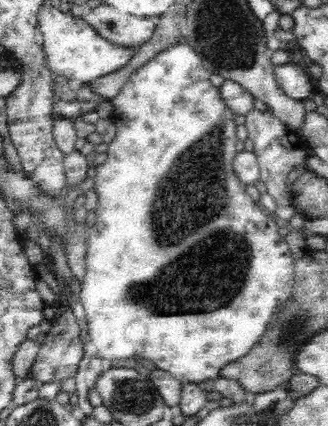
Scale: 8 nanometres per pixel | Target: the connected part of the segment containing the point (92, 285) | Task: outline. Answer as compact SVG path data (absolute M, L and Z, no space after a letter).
M187 40L187 43L165 48L154 55L153 59L135 68L122 85L121 91L110 100L113 112L107 119L117 127L117 135L109 143L107 158L96 167L96 176L93 178L93 188L97 193L97 218L88 231L86 274L79 292L89 327L89 339L97 348L97 356L103 359L105 366L114 360L141 358L153 362L155 368L167 371L182 384L215 381L227 365L248 355L269 327L268 323L278 305L292 294L294 287L295 257L286 239L277 232L279 226L275 219L265 213L258 202L253 201L247 194L246 185L233 172L232 163L238 153L235 148L238 139L236 113L225 104L219 88L211 84L210 74Z

